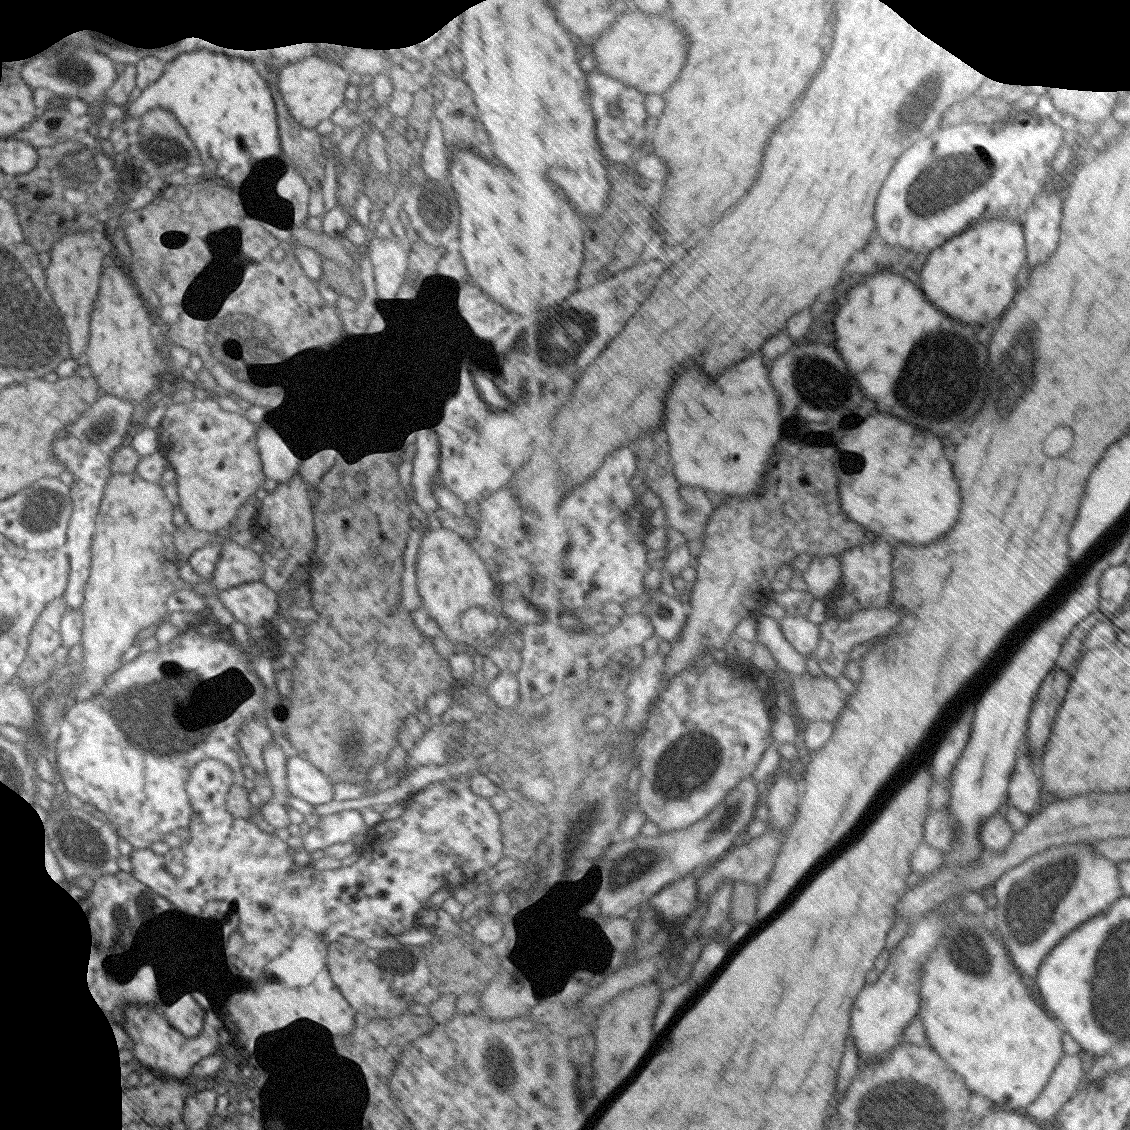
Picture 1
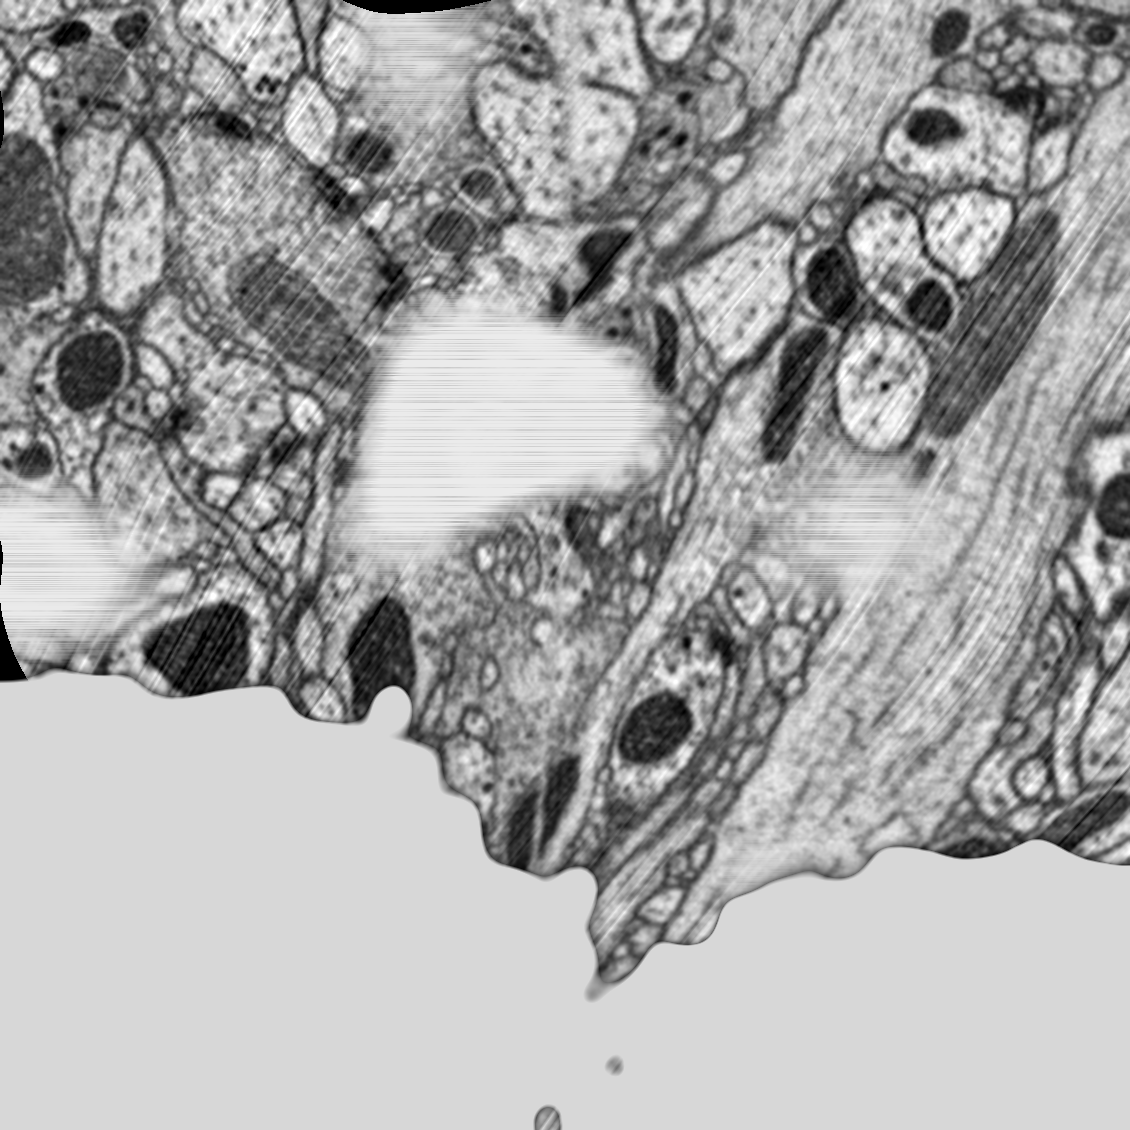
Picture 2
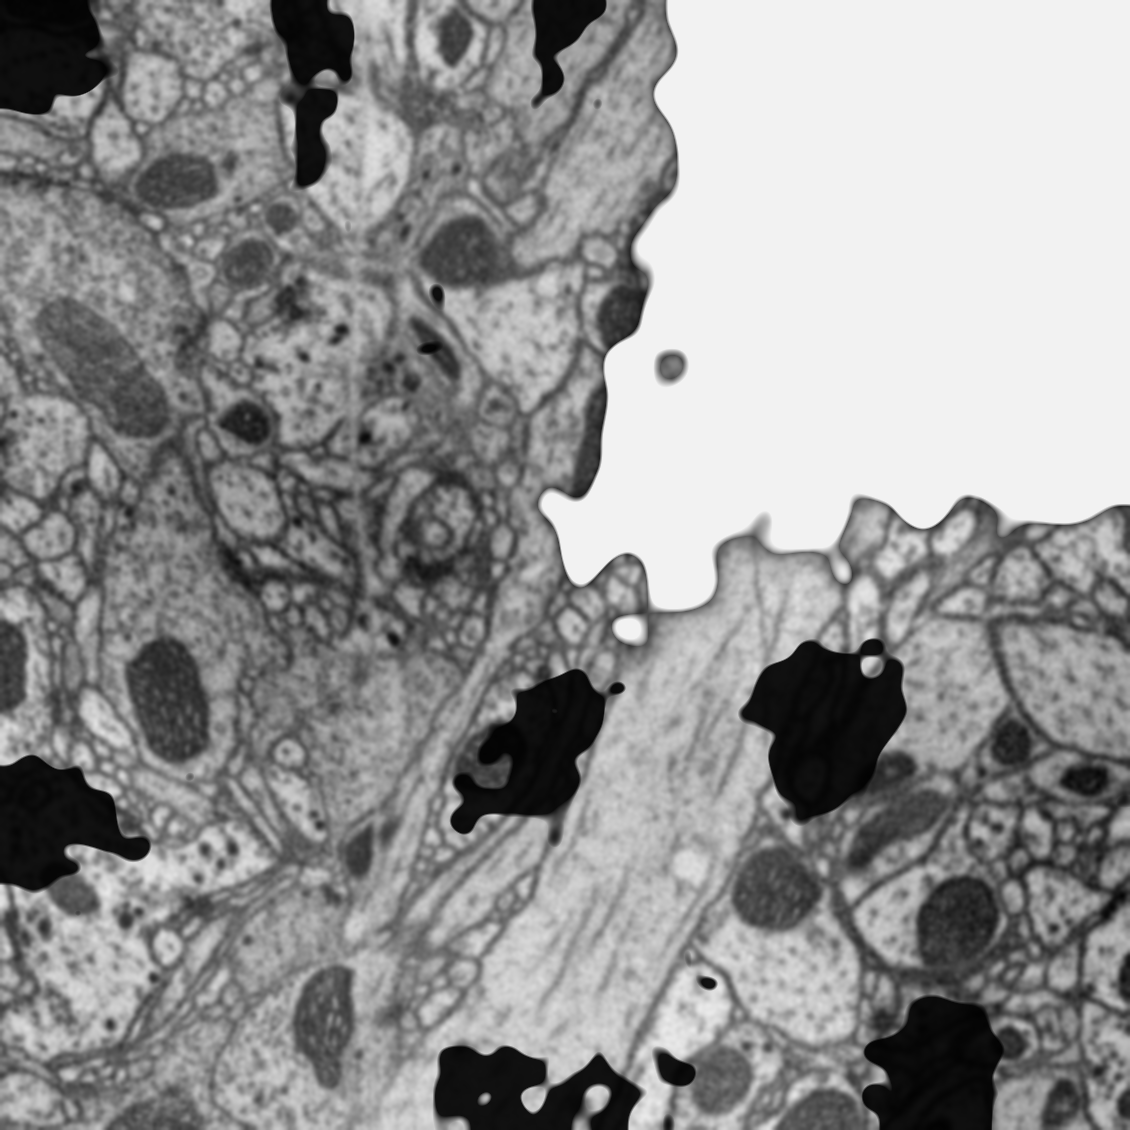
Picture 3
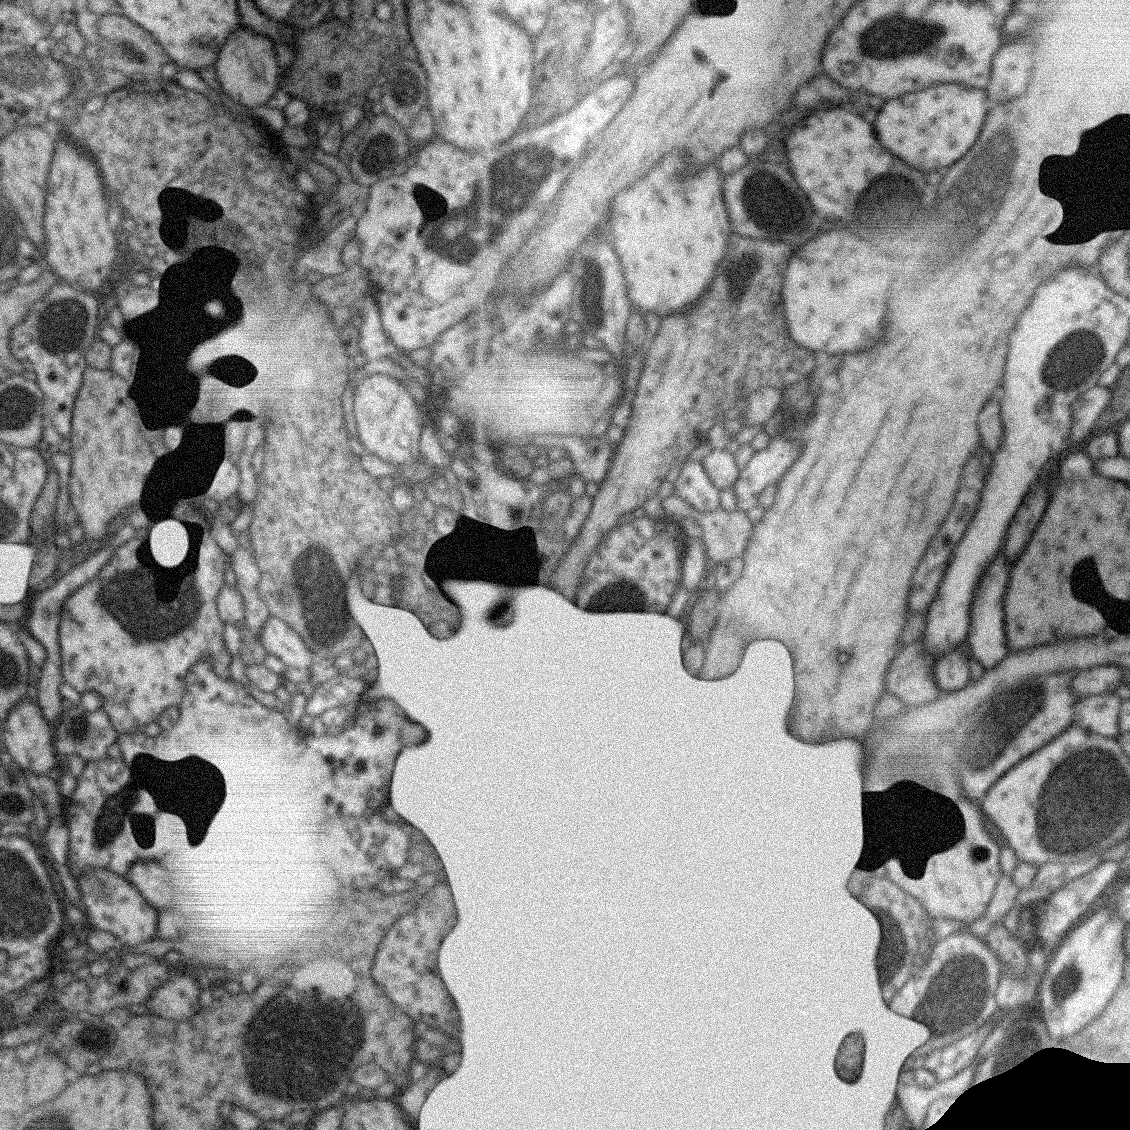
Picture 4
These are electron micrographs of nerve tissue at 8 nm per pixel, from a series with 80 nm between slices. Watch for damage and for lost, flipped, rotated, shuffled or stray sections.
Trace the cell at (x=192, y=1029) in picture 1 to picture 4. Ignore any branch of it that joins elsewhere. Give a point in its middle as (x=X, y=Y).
(x=151, y=880)

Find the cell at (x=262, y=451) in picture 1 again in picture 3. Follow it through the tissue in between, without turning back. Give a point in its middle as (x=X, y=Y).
(x=103, y=477)

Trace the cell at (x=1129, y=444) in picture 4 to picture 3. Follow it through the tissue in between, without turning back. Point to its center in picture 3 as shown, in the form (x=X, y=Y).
(x=1021, y=579)

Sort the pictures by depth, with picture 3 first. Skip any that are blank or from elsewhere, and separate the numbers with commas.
3, 2, 4, 1

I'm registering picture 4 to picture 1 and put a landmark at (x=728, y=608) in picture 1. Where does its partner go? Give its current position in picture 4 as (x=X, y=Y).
(x=658, y=457)

